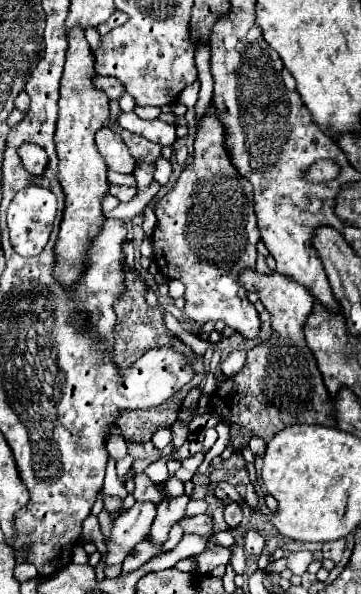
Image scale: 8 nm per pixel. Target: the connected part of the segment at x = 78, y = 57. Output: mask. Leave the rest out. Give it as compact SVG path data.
M73 27L67 35L69 49L65 71L61 77L61 91L59 91L59 119L55 131L55 145L59 155L59 183L65 191L65 213L61 221L61 231L57 237L57 267L55 277L69 285L75 283L83 273L85 251L89 241L99 233L101 223L105 221L101 213L101 197L109 191L107 183L107 167L103 157L95 145L95 133L107 125L109 121L109 97L93 85L93 51L85 39L81 27Z

